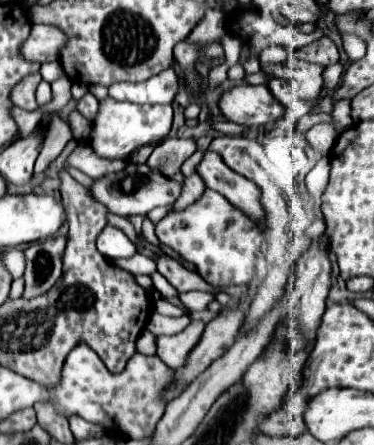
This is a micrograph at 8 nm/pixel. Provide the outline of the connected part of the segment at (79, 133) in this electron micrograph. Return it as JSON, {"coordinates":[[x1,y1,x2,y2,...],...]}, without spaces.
{"coordinates":[[72,110,72,112,68,114,68,124,70,124,72,136,74,136,76,140,88,140,88,138,90,138,92,124,90,124,90,120,86,120,84,116,80,116,80,112]]}

